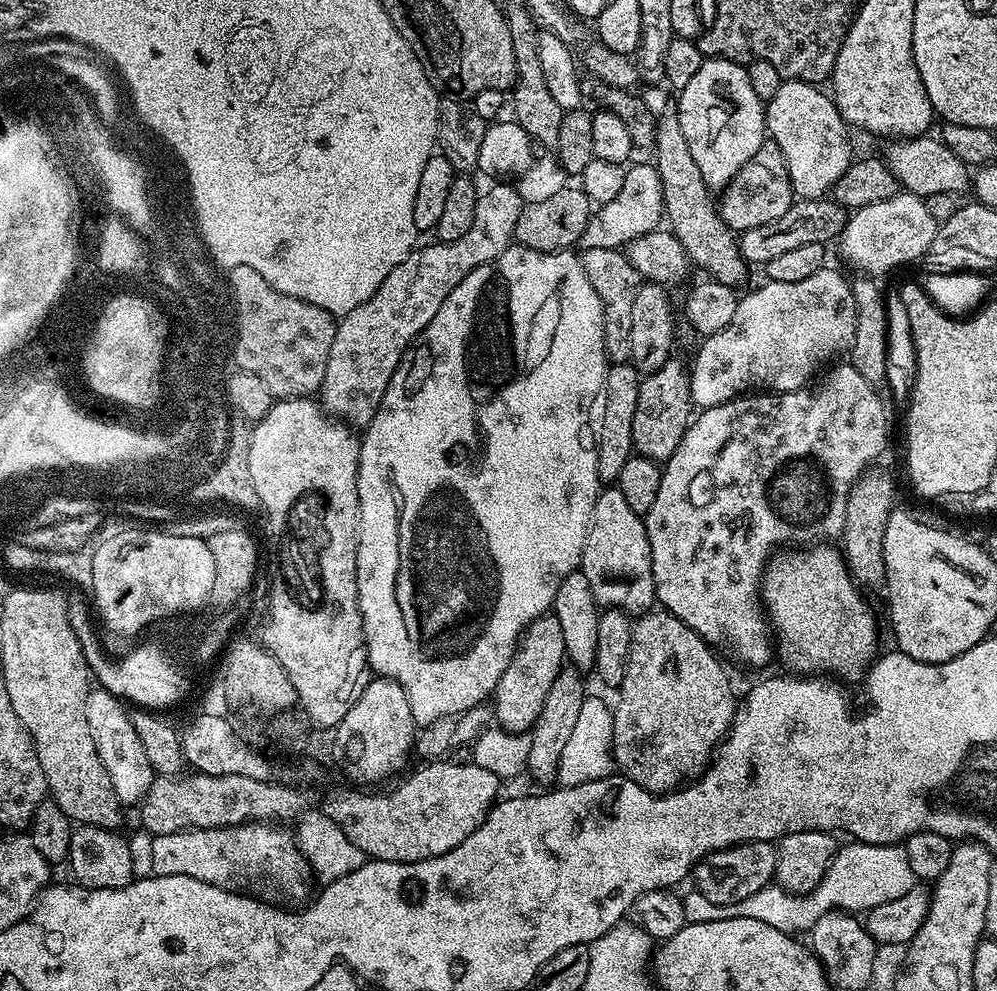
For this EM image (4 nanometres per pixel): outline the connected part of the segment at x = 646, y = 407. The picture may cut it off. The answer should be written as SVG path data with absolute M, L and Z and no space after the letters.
M669 358L658 370L641 379L638 402L632 414L632 447L639 455L657 462L667 462L678 450L684 432L694 416L694 405L688 381L689 369L677 358Z

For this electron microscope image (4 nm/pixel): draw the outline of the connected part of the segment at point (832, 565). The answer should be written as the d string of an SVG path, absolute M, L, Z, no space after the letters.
M820 542L807 550L780 550L769 559L765 570L764 579L760 581L760 599L764 601L764 611L770 621L771 631L774 633L774 648L778 653L778 660L785 664L787 671L792 674L835 674L837 677L845 676L848 680L865 679L866 673L872 667L873 660L877 659L876 652L876 612L868 605L868 600L863 591L853 580L848 572L848 564L844 560L841 549L828 548L827 543Z

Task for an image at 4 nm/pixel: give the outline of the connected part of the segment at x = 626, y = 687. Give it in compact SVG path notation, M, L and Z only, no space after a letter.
M649 610L639 617L632 625L630 634L630 644L628 650L628 661L622 682L618 685L620 697L612 708L612 758L615 767L629 780L638 782L648 792L663 794L674 792L685 782L691 782L707 769L715 751L720 746L721 740L728 735L728 728L732 725L732 720L736 717L738 707L738 696L732 693L732 684L728 681L728 672L720 665L717 653L706 643L698 633L690 630L686 622L682 622L678 617L671 616L663 610Z

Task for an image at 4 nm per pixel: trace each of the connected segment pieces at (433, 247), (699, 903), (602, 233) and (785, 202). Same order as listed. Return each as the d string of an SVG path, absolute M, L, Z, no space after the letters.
M496 182L493 184L496 185L485 196L483 193L477 199L472 225L466 230L466 234L462 234L462 238L449 244L431 242L432 244L426 245L425 248L417 247L397 268L390 270L390 274L384 279L382 286L378 286L378 290L365 304L350 310L345 316L339 317L333 345L330 346L329 358L326 362L324 381L318 391L318 400L325 413L344 418L344 415L355 404L379 405L404 352L424 331L424 327L432 321L438 306L447 298L450 290L454 290L454 286L458 282L462 282L462 278L466 278L466 274L470 274L470 270L498 258L513 243L522 199L520 200L519 194L508 185L511 183Z
M848 842L837 851L830 862L822 882L813 892L797 894L779 886L769 886L750 894L750 898L730 904L710 902L706 894L695 890L683 893L684 918L689 924L694 922L718 922L722 918L758 918L789 934L807 933L827 912L841 911L849 914L864 914L880 903L901 898L918 884L914 870L910 870L910 858L900 844L862 844Z
M633 163L624 173L621 191L610 202L599 205L587 222L577 241L577 247L586 249L612 249L625 247L631 240L657 229L663 219L664 204L660 176L653 163Z
M771 142L763 144L758 154L754 154L754 158L750 158L750 162L746 162L738 174L734 174L721 196L724 197L718 200L718 213L733 233L739 234L754 226L774 222L774 218L782 218L782 214L786 214L786 210L790 210L794 203L792 183L786 170L786 160L782 158L782 150L778 150L778 146Z

